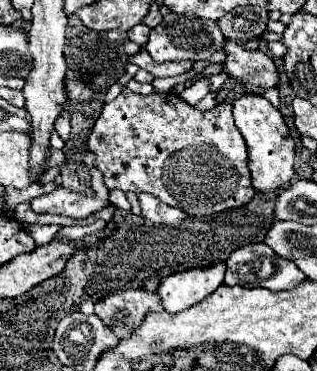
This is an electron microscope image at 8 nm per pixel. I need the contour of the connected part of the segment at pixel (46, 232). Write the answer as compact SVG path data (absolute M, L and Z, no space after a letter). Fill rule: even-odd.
M27 224L25 230L35 238L37 244L49 244L53 236L61 230L61 226L41 226L41 224Z

